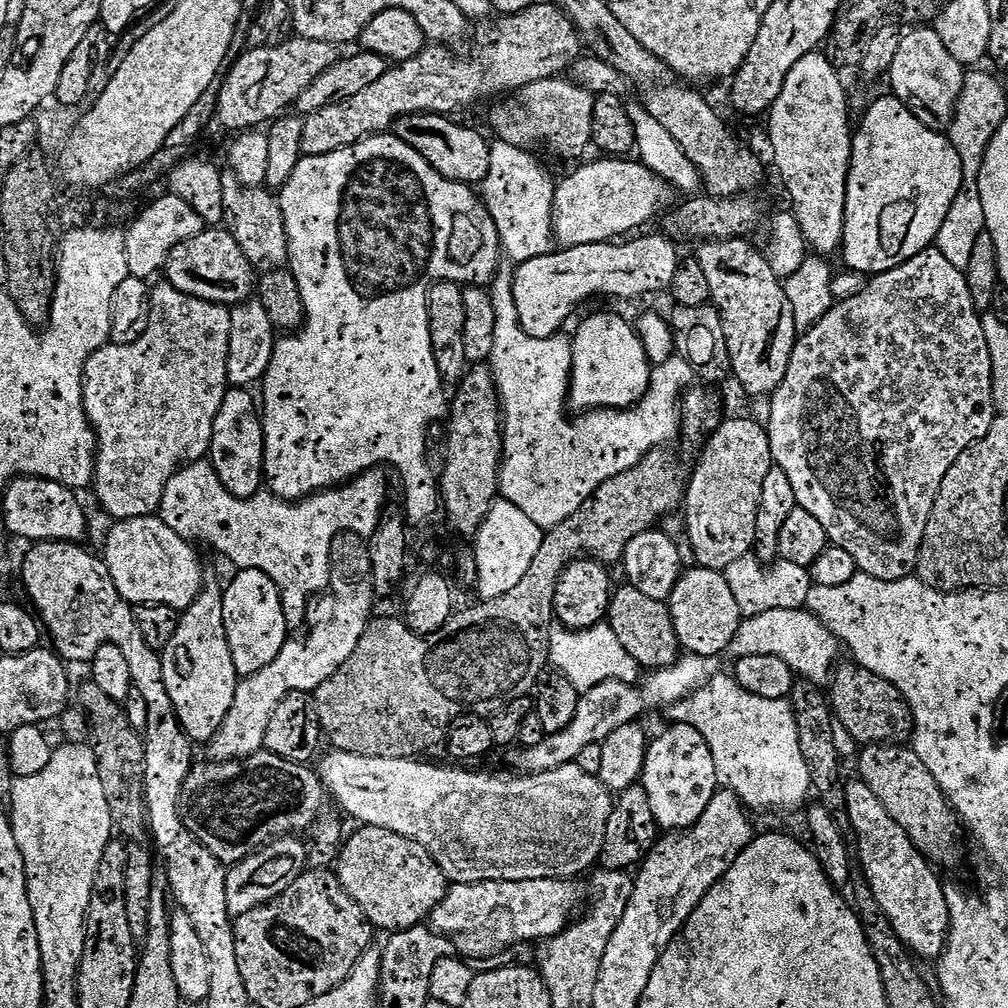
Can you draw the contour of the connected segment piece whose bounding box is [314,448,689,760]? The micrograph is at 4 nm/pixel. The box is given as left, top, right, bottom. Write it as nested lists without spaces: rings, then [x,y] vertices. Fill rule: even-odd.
[[[656,448],[650,454],[646,454],[638,466],[634,466],[614,478],[610,478],[610,482],[602,482],[602,486],[598,486],[598,490],[592,495],[592,499],[586,501],[577,512],[570,514],[570,518],[566,518],[566,522],[558,522],[558,526],[547,529],[542,546],[538,549],[536,557],[534,557],[534,563],[530,565],[530,570],[526,570],[522,582],[518,582],[518,586],[514,586],[514,590],[510,590],[507,594],[502,594],[502,598],[476,602],[473,608],[468,608],[465,612],[457,611],[448,619],[446,626],[442,626],[442,630],[438,630],[429,636],[414,634],[408,629],[408,625],[404,623],[403,619],[400,618],[391,620],[388,616],[377,615],[369,620],[366,630],[358,642],[358,646],[354,646],[354,654],[350,654],[350,658],[346,658],[346,662],[342,662],[342,666],[338,670],[334,670],[334,674],[330,674],[330,678],[326,678],[326,682],[322,682],[322,686],[318,686],[314,693],[320,731],[326,737],[327,743],[329,740],[332,743],[331,747],[337,752],[358,754],[359,756],[369,756],[370,758],[394,758],[395,760],[420,758],[425,755],[423,752],[430,751],[435,744],[443,745],[445,743],[449,726],[459,716],[467,714],[488,718],[491,717],[492,713],[500,709],[500,705],[514,702],[514,698],[522,698],[529,695],[535,689],[540,675],[545,672],[550,664],[548,659],[548,643],[550,642],[550,634],[554,624],[552,603],[556,593],[556,584],[560,581],[560,575],[564,573],[566,566],[570,566],[575,560],[585,558],[596,560],[600,564],[607,564],[609,566],[619,565],[624,559],[626,546],[630,542],[634,542],[634,538],[638,538],[638,534],[653,531],[666,517],[681,511],[682,505],[686,500],[689,477],[687,475],[680,476],[680,464],[676,461],[675,454],[668,451],[672,450]]]

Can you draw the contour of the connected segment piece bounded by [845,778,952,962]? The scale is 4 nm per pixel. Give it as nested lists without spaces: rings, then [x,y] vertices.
[[[849,779],[845,790],[850,822],[853,823],[853,830],[856,832],[854,848],[858,853],[858,864],[863,869],[865,878],[868,879],[874,898],[878,898],[878,906],[890,918],[890,926],[894,926],[898,938],[906,945],[913,957],[921,961],[922,959],[939,961],[948,946],[948,929],[952,926],[946,884],[936,877],[937,869],[917,850],[914,842],[910,842],[906,830],[902,830],[902,826],[898,826],[898,822],[894,822],[894,818],[886,814],[886,806],[878,802],[878,794],[874,794],[874,790],[870,790],[870,786],[866,786],[864,780]]]

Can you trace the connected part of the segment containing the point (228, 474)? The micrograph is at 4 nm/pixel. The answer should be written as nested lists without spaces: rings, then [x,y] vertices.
[[[244,386],[229,387],[222,406],[218,409],[218,418],[214,418],[212,451],[210,463],[222,486],[230,490],[232,496],[240,500],[250,498],[265,487],[264,482],[264,422],[262,408]]]

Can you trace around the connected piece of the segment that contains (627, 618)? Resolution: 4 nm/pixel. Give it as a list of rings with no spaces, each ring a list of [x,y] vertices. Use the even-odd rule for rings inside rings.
[[[617,587],[612,593],[606,623],[612,627],[614,634],[618,634],[618,642],[622,642],[626,654],[630,654],[630,658],[634,658],[634,662],[638,662],[641,669],[668,668],[680,659],[682,649],[667,603],[649,598],[637,588],[623,587]]]

